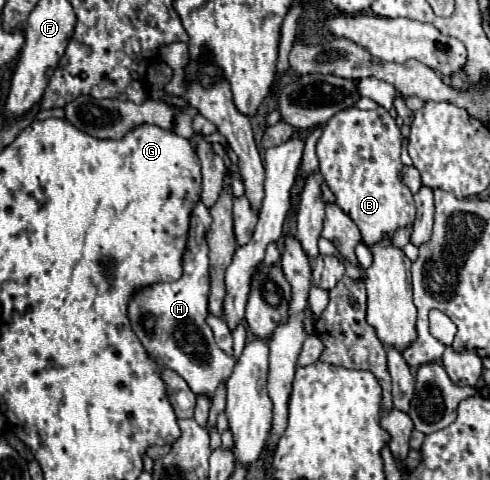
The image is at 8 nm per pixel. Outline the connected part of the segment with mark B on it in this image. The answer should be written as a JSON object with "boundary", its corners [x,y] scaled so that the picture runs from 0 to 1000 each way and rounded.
{"boundary":[[[729,223],[704,227],[676,244],[659,277],[647,294],[647,323],[651,323],[651,352],[676,402],[684,406],[684,423],[712,448],[737,481],[741,502],[773,502],[782,485],[802,494],[810,473],[839,469],[847,460],[847,423],[839,398],[818,377],[818,269],[810,265],[806,248],[782,227],[769,223],[761,231],[737,231]]]}

